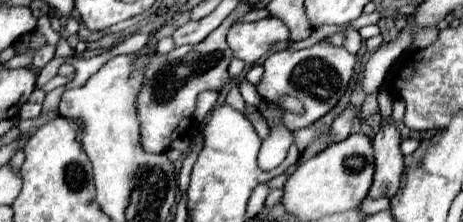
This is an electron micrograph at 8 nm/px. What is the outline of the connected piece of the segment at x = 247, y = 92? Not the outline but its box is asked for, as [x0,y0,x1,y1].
[238,80,260,106]

